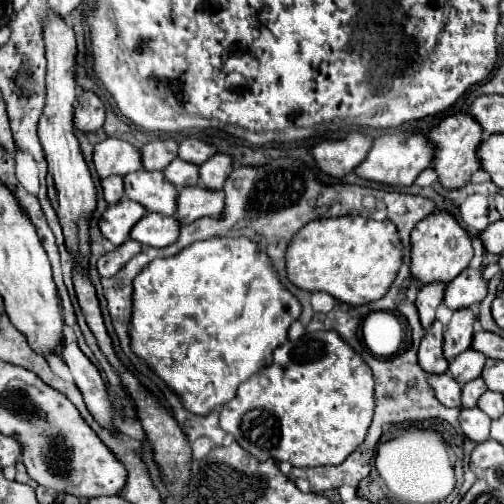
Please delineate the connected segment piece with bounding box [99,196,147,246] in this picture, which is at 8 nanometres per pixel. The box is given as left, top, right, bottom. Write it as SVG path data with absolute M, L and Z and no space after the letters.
M123 196L117 204L109 206L103 212L99 228L107 240L111 240L115 246L121 246L129 238L131 228L145 216L145 212L147 210L143 210L139 202L131 202L129 198Z

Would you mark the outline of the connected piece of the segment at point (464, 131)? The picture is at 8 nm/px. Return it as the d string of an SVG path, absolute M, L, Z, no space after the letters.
M459 112L459 114L451 114L451 116L443 118L441 124L431 130L429 140L433 144L437 144L433 168L437 170L439 182L445 188L465 186L471 180L471 176L481 168L481 162L477 158L477 150L483 142L483 128L479 126L479 122L475 122L475 118L471 118L471 114Z

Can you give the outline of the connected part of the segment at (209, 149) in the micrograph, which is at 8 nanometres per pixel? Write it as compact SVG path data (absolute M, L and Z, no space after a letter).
M187 138L179 146L179 158L193 162L193 164L203 164L207 158L211 158L217 152L215 146L199 140L199 138Z

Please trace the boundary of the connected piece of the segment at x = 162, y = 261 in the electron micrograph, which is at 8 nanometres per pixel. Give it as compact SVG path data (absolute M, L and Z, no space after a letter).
M209 238L209 240L195 242L195 244L187 246L187 250L181 250L179 254L175 254L171 258L155 258L133 280L133 318L131 318L129 336L131 336L131 348L133 348L133 352L139 358L143 358L155 370L155 374L161 380L165 380L165 384L181 398L183 406L189 412L193 412L193 414L205 416L205 414L217 410L219 406L223 406L225 402L229 402L235 396L235 392L237 392L237 388L239 388L241 382L245 382L257 370L261 370L263 366L267 366L271 362L273 350L277 346L281 346L283 342L287 342L289 326L299 316L301 316L301 304L299 304L299 300L281 284L279 274L277 274L275 266L271 264L269 254L263 254L263 250L259 250L259 246L255 246L255 242L251 242L251 238Z

